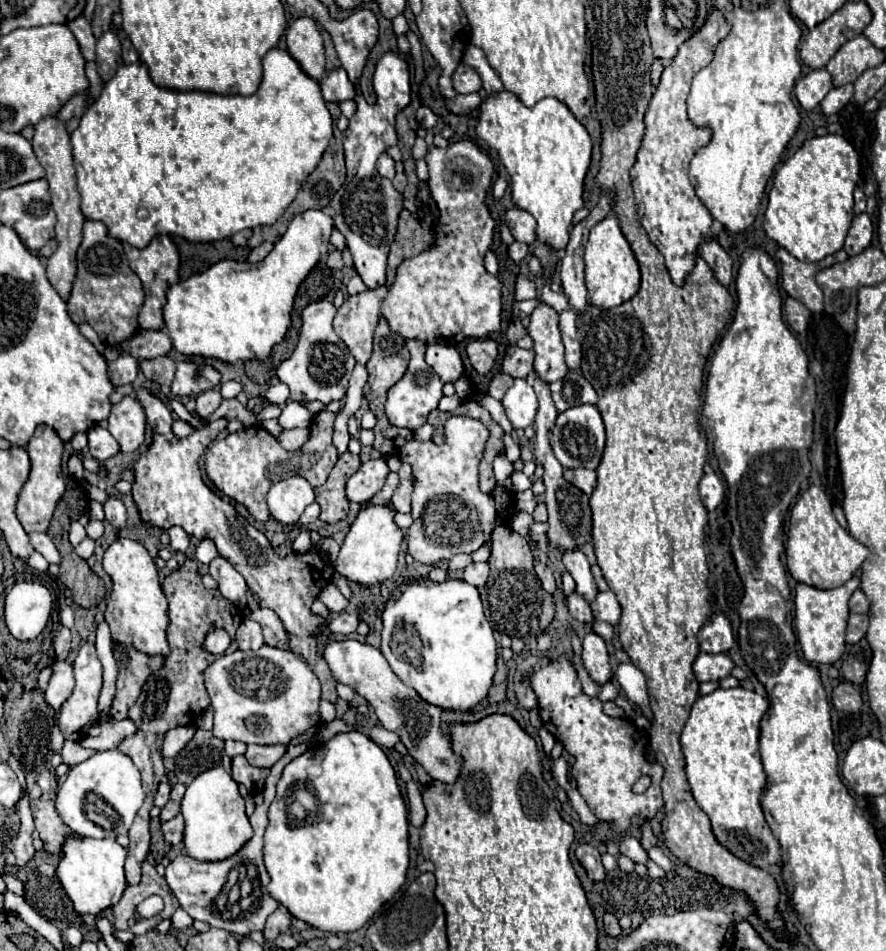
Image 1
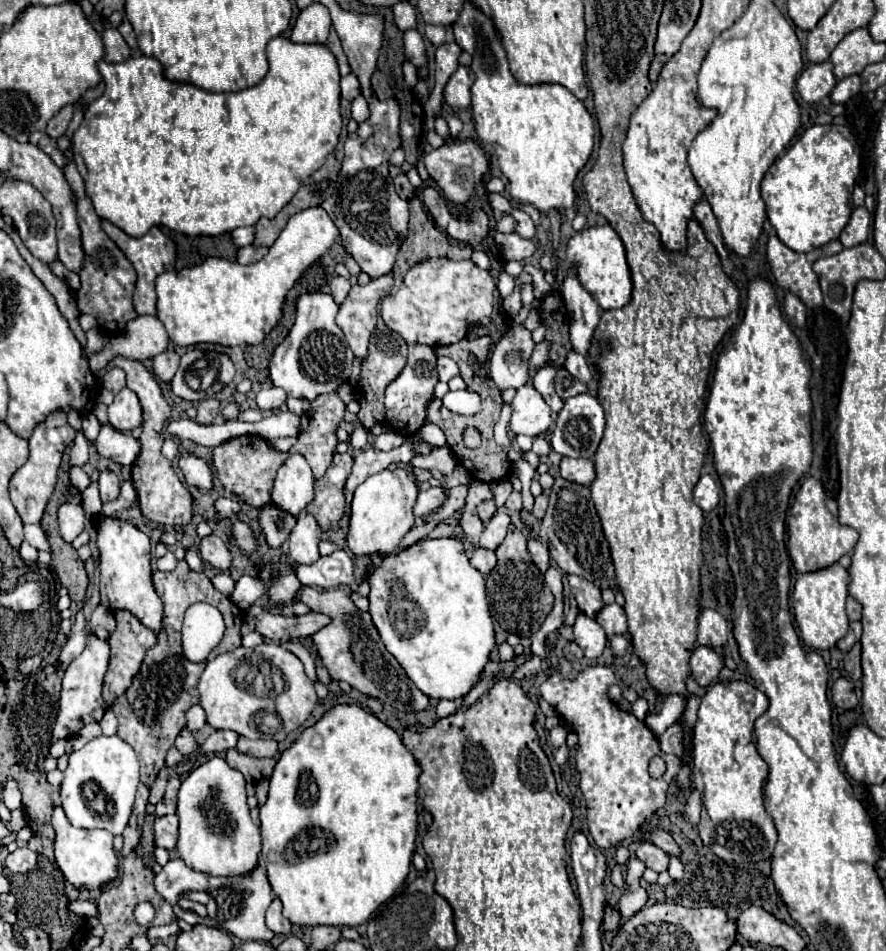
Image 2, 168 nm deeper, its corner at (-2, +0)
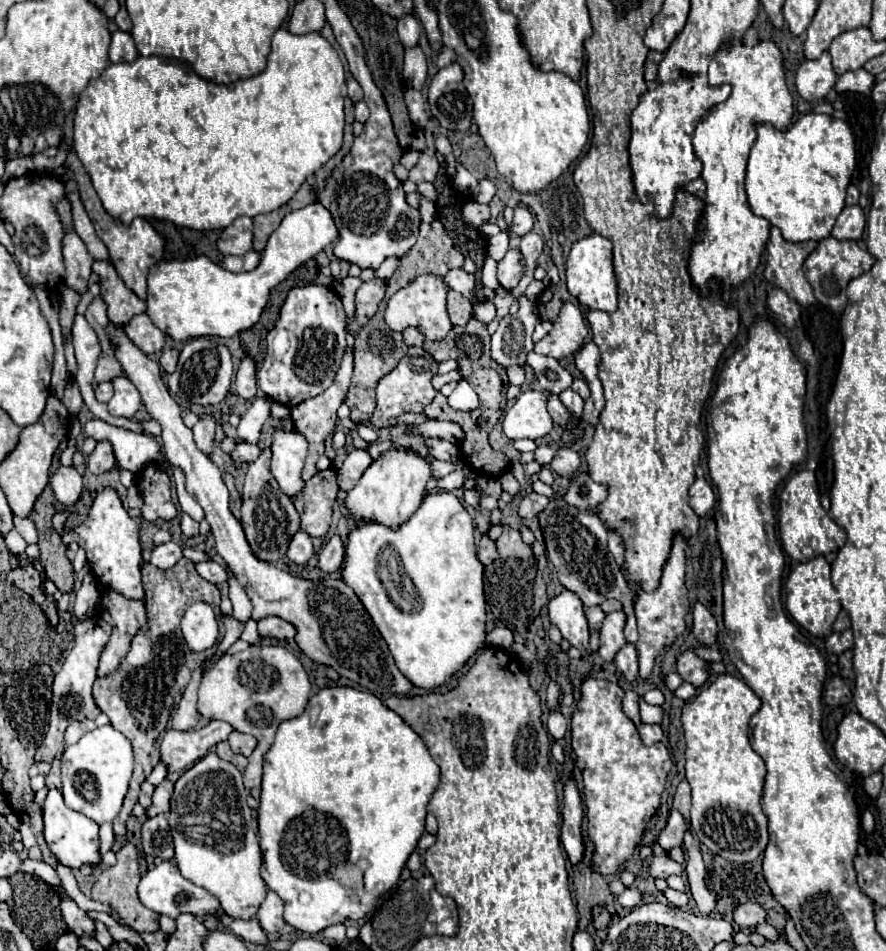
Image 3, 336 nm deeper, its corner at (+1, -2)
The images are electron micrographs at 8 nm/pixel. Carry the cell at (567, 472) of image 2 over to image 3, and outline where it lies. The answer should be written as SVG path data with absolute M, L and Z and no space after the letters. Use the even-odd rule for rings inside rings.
M562 447L562 449L556 451L556 455L554 455L552 463L550 463L550 469L554 473L558 473L560 477L568 477L570 479L570 477L574 477L578 473L580 463L582 461L580 461L578 451L574 451L570 447Z

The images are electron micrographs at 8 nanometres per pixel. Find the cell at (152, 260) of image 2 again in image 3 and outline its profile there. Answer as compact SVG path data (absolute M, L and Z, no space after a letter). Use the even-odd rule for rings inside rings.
M70 153L68 159L66 159L66 163L68 163L68 165L74 169L74 173L76 173L76 181L78 181L78 189L80 189L80 197L82 197L82 203L84 203L84 207L86 207L86 213L88 213L88 217L92 219L98 237L100 237L100 239L104 241L104 245L108 247L110 259L114 261L114 265L116 265L116 269L118 269L118 275L122 277L122 281L126 283L126 287L128 287L130 291L134 291L140 299L146 299L148 269L150 269L152 265L156 265L158 261L162 261L162 257L164 257L164 239L152 229L152 225L150 225L146 219L134 219L134 221L130 223L130 227L122 225L120 221L114 221L114 219L104 211L104 207L102 207L102 203L100 203L100 199L98 199L98 195L96 195L96 191L94 191L90 179L88 179L88 173L86 173L84 167L80 165L78 157L76 157L74 153Z

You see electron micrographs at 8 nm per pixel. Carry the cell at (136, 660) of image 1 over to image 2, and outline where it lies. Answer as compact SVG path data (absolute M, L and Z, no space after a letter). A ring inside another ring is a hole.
M115 611L113 615L117 619L117 629L109 637L111 661L109 661L109 669L105 673L105 683L103 683L103 699L109 705L115 701L117 695L123 695L127 691L127 687L131 685L133 675L139 671L139 667L143 663L145 651L155 645L155 633L149 631L149 627L145 627L133 613L129 613L129 611Z

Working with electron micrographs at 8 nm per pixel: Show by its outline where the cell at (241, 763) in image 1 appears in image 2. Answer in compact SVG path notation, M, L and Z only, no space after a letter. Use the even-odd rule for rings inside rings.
M229 749L225 753L225 761L233 769L239 769L247 783L257 783L263 777L271 777L275 767L275 759L257 759L257 757L239 753L237 749Z

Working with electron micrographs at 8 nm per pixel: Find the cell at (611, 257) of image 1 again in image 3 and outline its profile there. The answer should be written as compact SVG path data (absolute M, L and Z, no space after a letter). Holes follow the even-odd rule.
M598 233L574 241L570 247L570 255L566 259L566 281L568 281L570 295L574 295L580 301L580 305L586 305L588 309L608 311L608 313L616 311L618 285L616 285L616 275L612 265L612 243Z

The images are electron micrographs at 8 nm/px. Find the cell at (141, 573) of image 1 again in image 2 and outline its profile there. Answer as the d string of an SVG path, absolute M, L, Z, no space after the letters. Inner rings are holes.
M95 515L91 519L93 527L97 529L95 545L99 549L99 591L101 591L101 605L107 609L127 609L131 611L143 625L159 633L161 629L161 617L163 617L163 603L157 597L151 581L151 547L149 537L139 531L135 525L131 525L125 519L115 517L103 517Z

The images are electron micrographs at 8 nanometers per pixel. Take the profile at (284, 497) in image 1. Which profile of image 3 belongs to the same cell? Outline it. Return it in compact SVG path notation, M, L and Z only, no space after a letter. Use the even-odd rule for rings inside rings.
M280 427L274 431L272 437L272 475L278 481L280 489L290 497L296 499L304 489L302 467L306 457L306 439L298 433L284 433Z

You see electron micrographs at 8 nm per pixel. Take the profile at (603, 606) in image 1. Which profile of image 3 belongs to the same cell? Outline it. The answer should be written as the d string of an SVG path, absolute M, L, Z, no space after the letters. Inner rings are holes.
M624 611L618 613L608 613L602 627L600 627L600 657L604 661L612 661L614 655L624 647L626 639L622 635L622 627L626 623L626 615Z

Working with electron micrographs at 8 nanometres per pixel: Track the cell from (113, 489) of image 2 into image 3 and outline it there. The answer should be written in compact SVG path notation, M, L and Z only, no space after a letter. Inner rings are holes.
M108 441L98 443L94 453L88 457L88 469L90 469L90 473L92 475L104 475L114 465L116 465L116 459L114 459L114 453L110 449L110 443Z

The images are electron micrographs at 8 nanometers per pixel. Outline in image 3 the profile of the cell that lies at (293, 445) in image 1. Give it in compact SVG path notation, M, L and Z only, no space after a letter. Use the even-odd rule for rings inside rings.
M268 445L262 449L260 457L248 465L244 495L242 495L242 527L256 557L266 563L276 563L286 557L288 543L294 537L294 533L300 529L300 515L294 509L290 497L286 497L278 487L278 483L274 481L270 473L270 457L272 457L272 449Z

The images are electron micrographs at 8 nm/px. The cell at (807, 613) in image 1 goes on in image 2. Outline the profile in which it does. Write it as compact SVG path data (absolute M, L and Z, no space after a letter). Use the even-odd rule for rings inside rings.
M839 563L797 577L793 587L793 613L799 633L807 647L831 649L839 639L845 637L849 629L849 619L845 613L847 585L849 585L849 575Z

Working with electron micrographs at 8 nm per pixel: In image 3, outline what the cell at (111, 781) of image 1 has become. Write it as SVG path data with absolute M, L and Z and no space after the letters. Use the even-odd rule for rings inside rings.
M112 725L98 727L86 733L78 743L66 747L62 755L62 795L64 803L88 819L102 823L112 823L120 809L128 791L128 783L132 777L134 757L130 741L118 733Z

